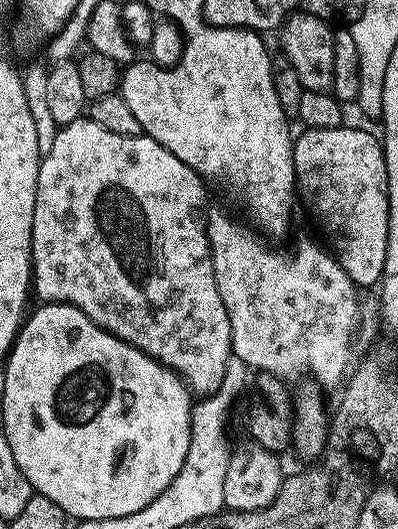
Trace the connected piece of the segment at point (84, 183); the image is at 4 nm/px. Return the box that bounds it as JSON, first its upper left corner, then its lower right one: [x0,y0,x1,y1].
[31,116,232,396]

